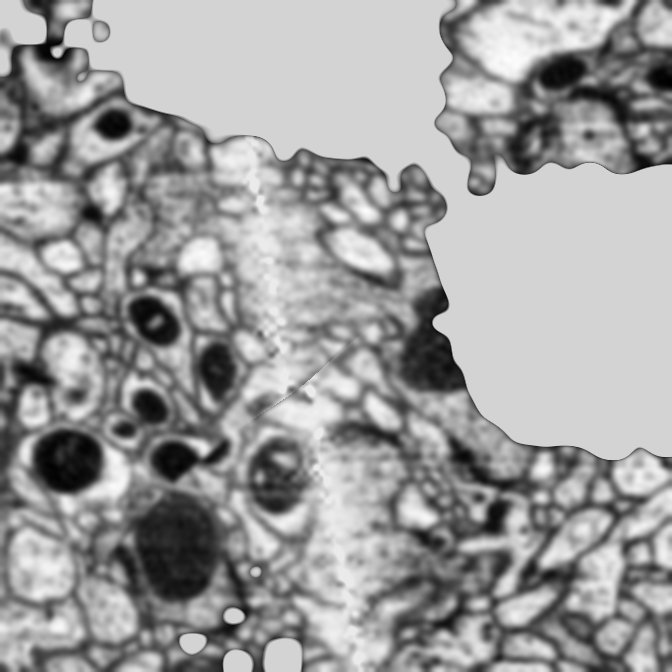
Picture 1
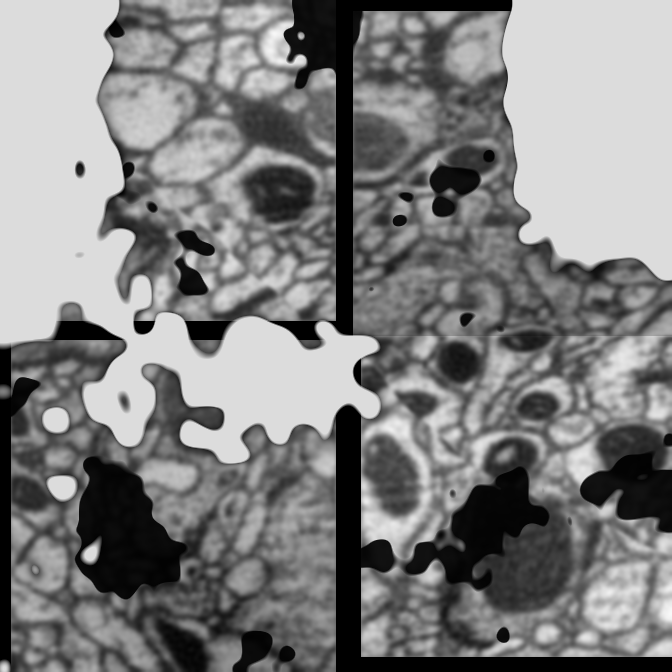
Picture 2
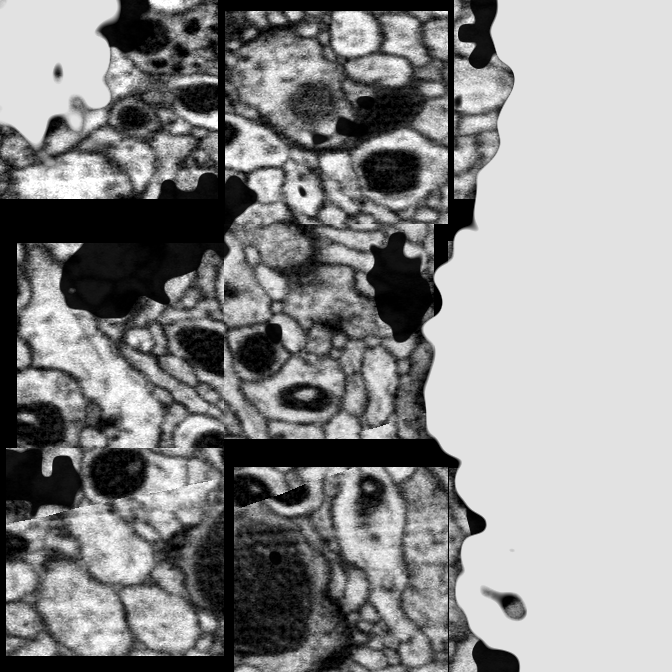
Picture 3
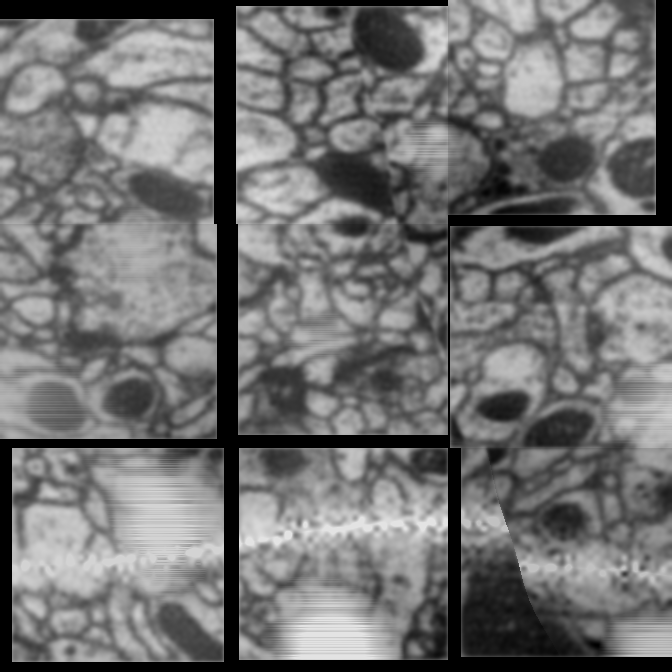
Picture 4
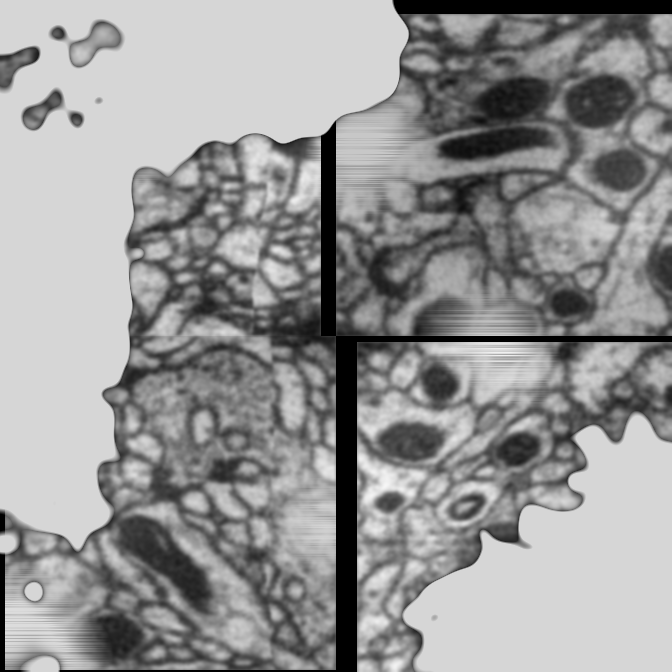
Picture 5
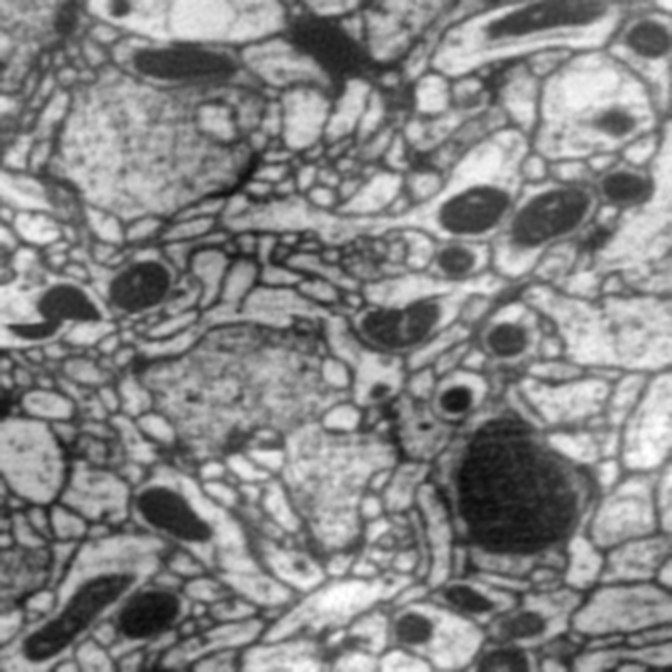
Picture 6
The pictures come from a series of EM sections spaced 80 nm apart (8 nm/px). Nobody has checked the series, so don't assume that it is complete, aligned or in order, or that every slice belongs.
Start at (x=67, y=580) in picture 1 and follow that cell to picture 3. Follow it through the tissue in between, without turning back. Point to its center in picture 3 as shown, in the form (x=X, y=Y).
(x=115, y=556)

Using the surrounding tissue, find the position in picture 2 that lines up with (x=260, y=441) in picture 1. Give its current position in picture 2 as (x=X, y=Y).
(x=407, y=438)

